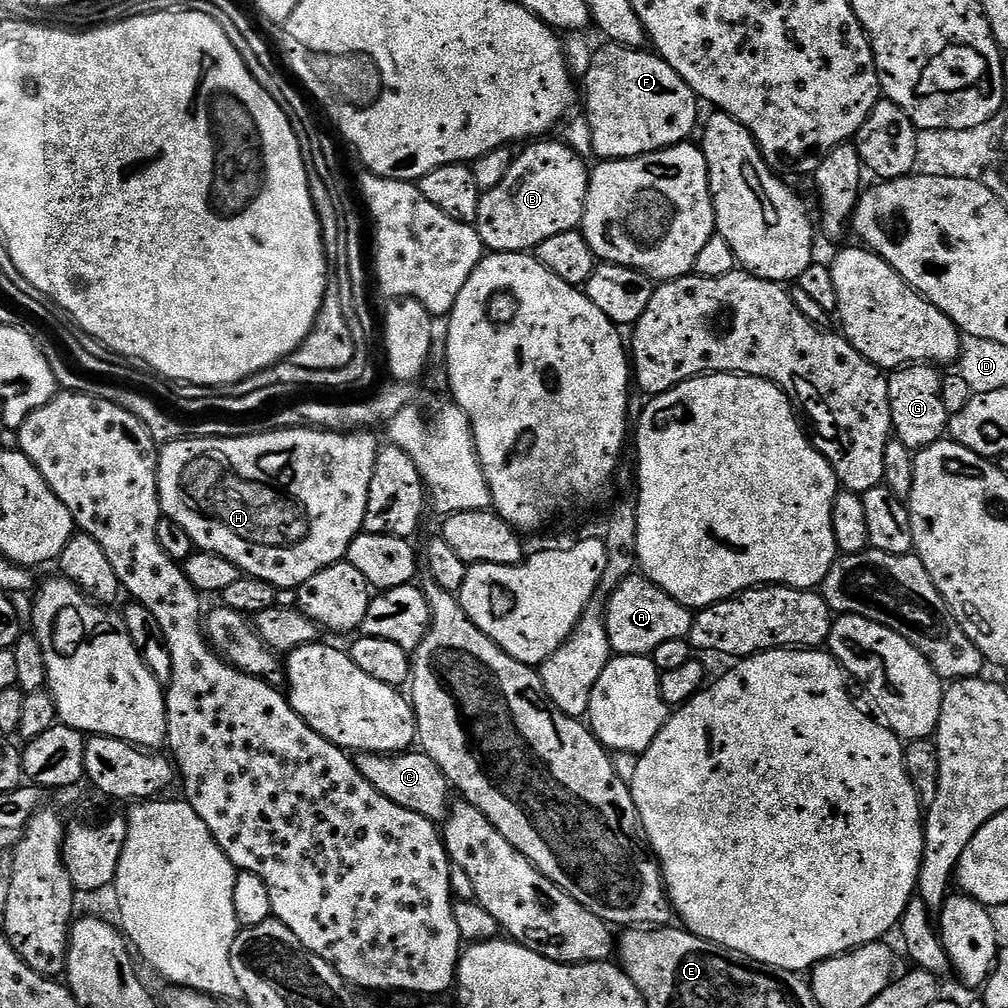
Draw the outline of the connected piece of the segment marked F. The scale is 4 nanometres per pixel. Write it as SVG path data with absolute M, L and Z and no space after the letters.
M611 42L603 46L605 48L597 47L593 51L590 66L582 74L585 96L583 115L590 126L593 153L600 160L628 160L632 156L645 156L648 152L685 143L691 137L688 135L698 128L695 90L662 57L651 51L623 48Z

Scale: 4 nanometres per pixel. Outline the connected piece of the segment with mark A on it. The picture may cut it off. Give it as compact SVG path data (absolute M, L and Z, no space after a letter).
M633 574L607 597L604 621L616 656L646 656L662 646L662 642L691 637L693 615L693 609L670 598L653 580L643 574Z

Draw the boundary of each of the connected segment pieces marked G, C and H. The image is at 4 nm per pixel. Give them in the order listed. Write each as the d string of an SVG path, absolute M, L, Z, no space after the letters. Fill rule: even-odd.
M913 364L897 368L888 376L890 414L895 439L913 450L928 448L947 433L950 419L942 400L942 372L931 364Z
M423 750L407 752L361 752L354 763L366 782L378 790L378 794L386 794L390 802L398 802L406 810L414 810L414 814L422 814L422 818L433 822L443 822L448 818L448 809L454 800L454 789L448 783L446 774Z
M278 428L274 432L257 432L255 436L231 436L230 438L202 438L201 440L175 440L163 445L158 452L158 490L160 491L160 511L168 516L186 534L190 534L193 545L201 552L213 552L226 562L230 562L243 575L262 578L270 582L277 590L281 588L299 588L306 578L318 574L331 564L341 563L350 550L350 542L359 536L366 518L366 502L370 498L370 478L374 478L374 462L378 443L371 431L355 430L352 432L329 432L318 428Z

